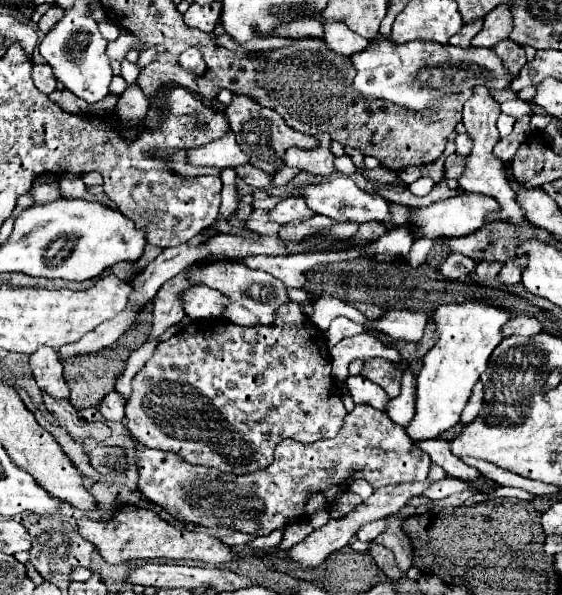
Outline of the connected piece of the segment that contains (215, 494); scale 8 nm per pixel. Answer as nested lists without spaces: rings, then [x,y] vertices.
[[[355,406],[339,434],[331,440],[313,444],[297,444],[283,440],[275,448],[275,458],[265,470],[251,474],[231,474],[215,468],[193,466],[181,456],[163,450],[151,450],[137,442],[125,428],[127,436],[137,448],[139,492],[153,504],[161,506],[175,520],[205,528],[233,528],[237,532],[267,536],[273,530],[285,528],[295,520],[309,518],[317,510],[327,510],[337,500],[341,490],[357,478],[367,480],[373,488],[383,484],[403,484],[425,480],[429,474],[431,458],[415,446],[405,434],[403,426],[395,424],[385,412],[371,406]]]

